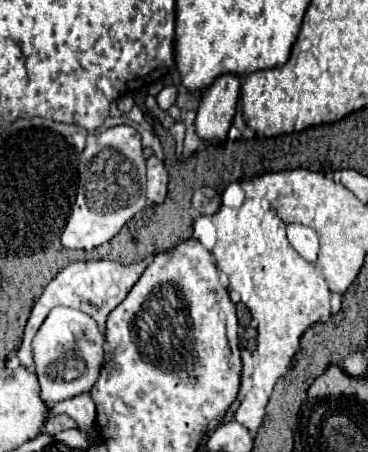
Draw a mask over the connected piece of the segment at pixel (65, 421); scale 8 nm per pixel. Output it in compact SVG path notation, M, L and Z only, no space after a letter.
M54 415L46 423L46 431L50 431L50 435L58 435L60 431L66 429L78 429L78 423L68 415Z

